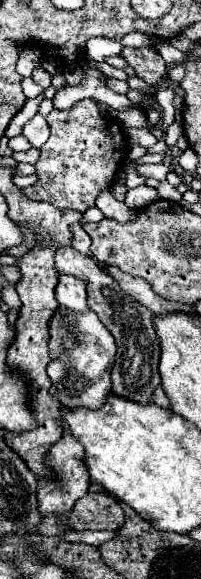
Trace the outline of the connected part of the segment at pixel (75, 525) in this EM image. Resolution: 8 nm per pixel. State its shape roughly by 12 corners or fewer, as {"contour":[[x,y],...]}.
{"contour":[[87,493],[65,519],[75,531],[113,531],[125,513],[113,495]]}

